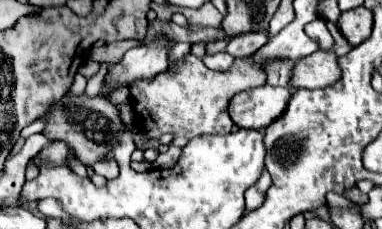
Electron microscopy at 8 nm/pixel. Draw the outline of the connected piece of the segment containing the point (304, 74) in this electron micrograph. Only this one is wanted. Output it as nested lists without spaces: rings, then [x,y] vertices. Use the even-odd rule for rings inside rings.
[[[316,51],[296,63],[290,77],[294,89],[324,89],[340,79],[340,67],[334,51]]]

